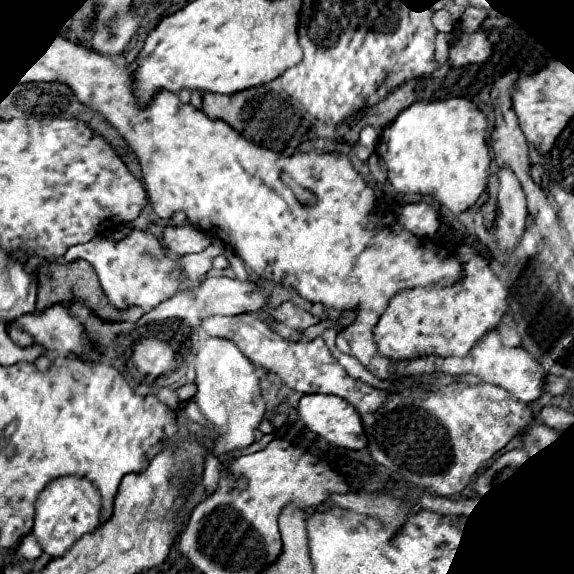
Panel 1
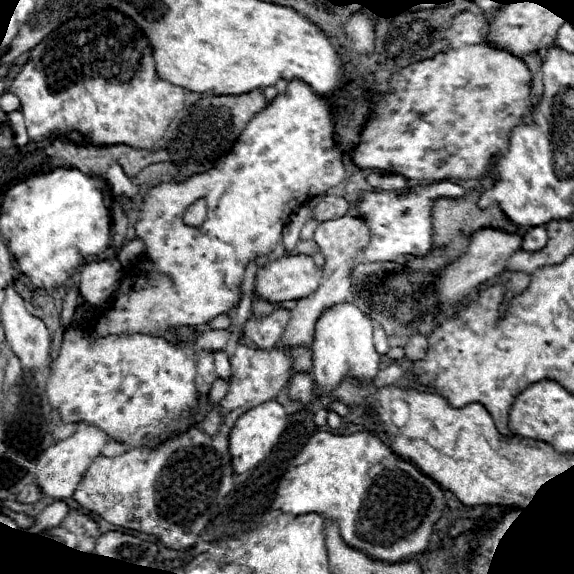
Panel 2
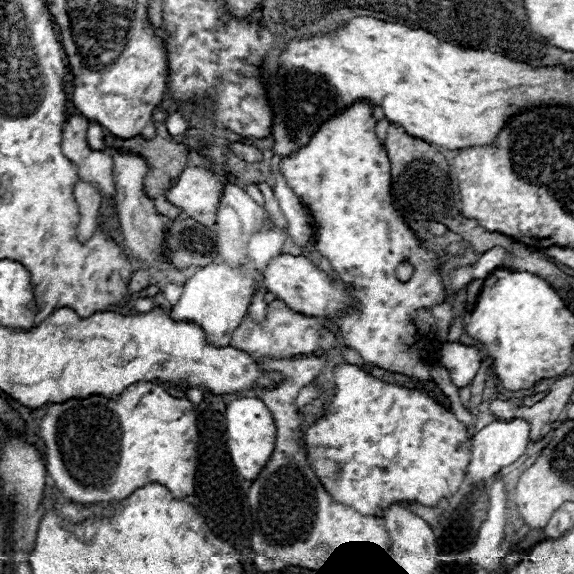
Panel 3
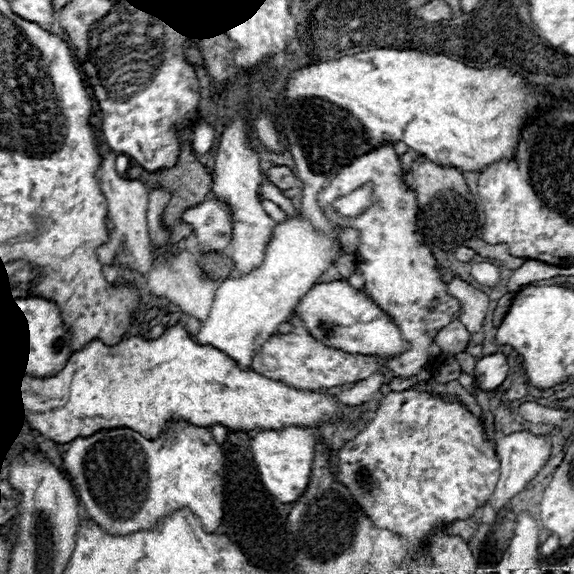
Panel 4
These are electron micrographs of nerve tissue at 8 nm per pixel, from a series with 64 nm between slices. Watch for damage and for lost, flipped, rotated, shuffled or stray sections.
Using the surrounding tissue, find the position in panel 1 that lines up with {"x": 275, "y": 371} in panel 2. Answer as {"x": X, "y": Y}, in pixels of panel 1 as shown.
{"x": 295, "y": 369}

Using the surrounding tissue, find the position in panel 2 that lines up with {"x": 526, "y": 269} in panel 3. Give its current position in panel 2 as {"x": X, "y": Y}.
{"x": 78, "y": 163}

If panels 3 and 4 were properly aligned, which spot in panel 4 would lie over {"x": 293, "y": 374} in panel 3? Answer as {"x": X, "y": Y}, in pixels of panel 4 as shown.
{"x": 326, "y": 403}

